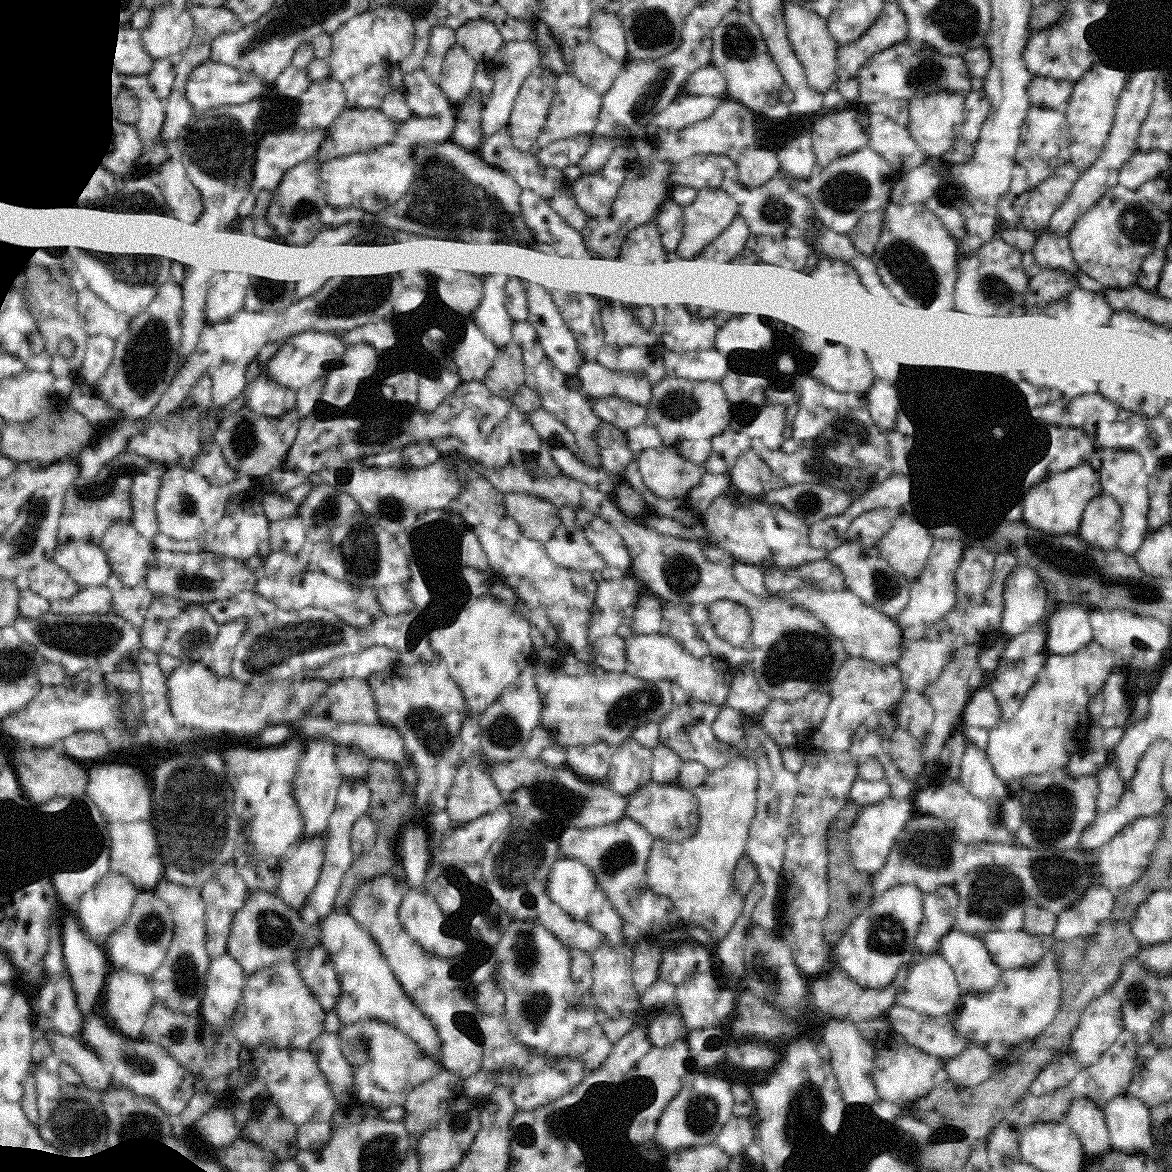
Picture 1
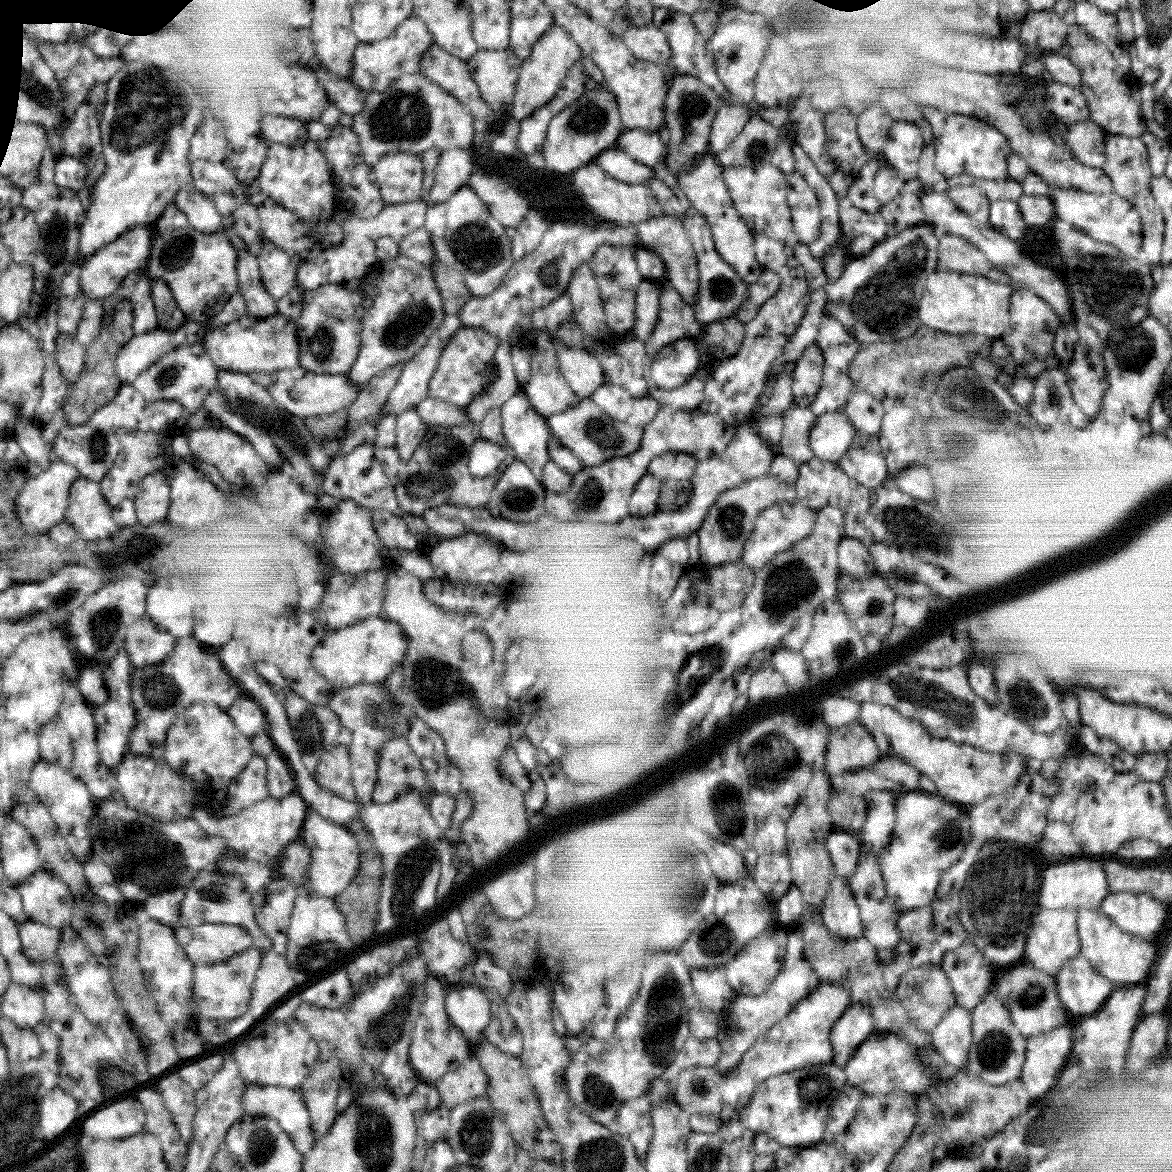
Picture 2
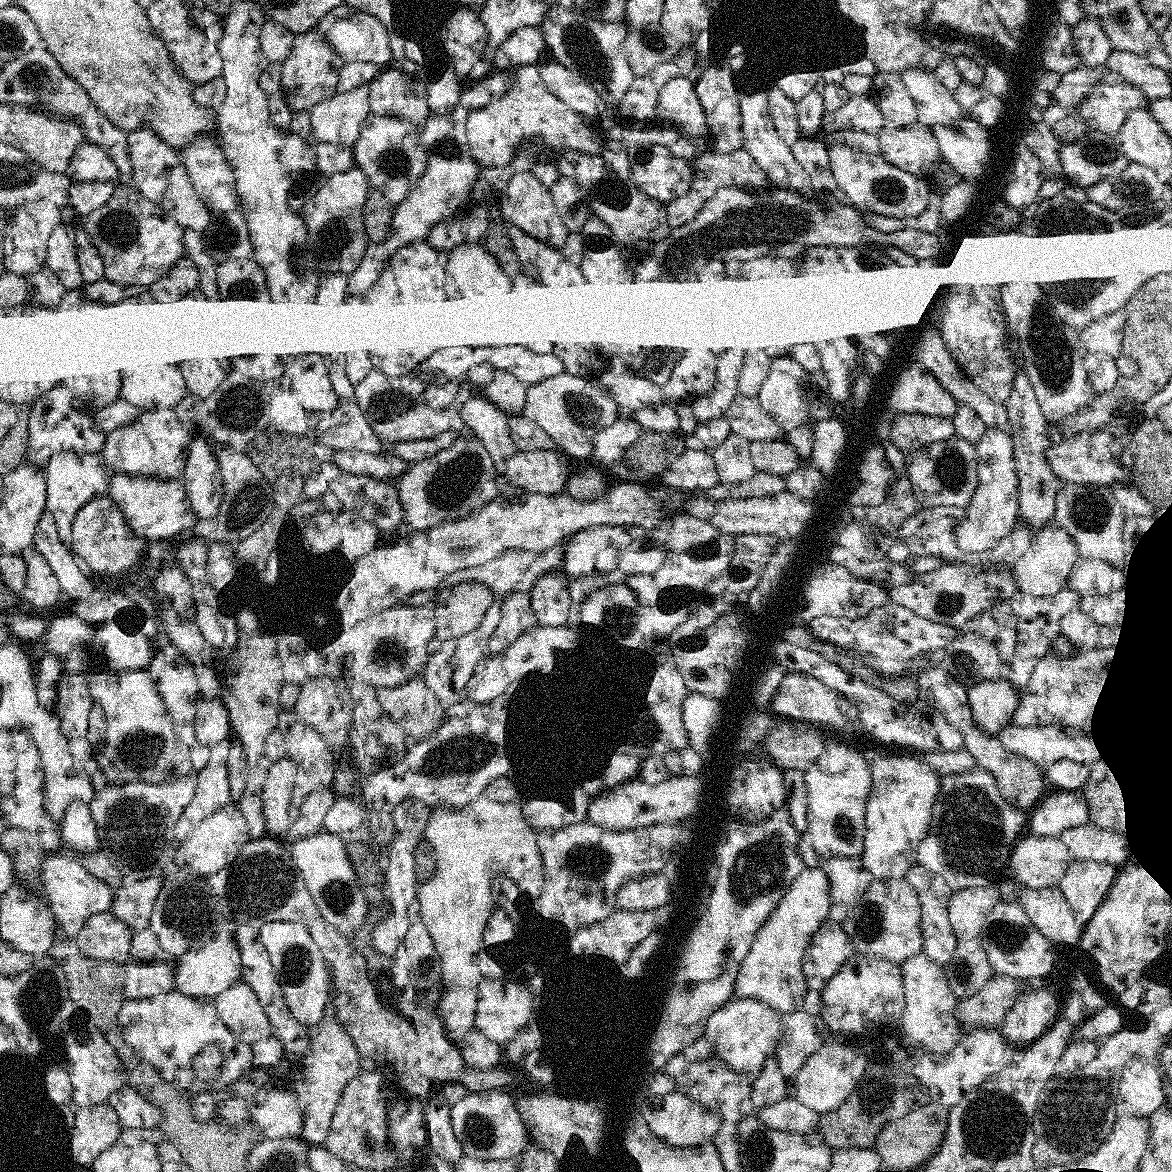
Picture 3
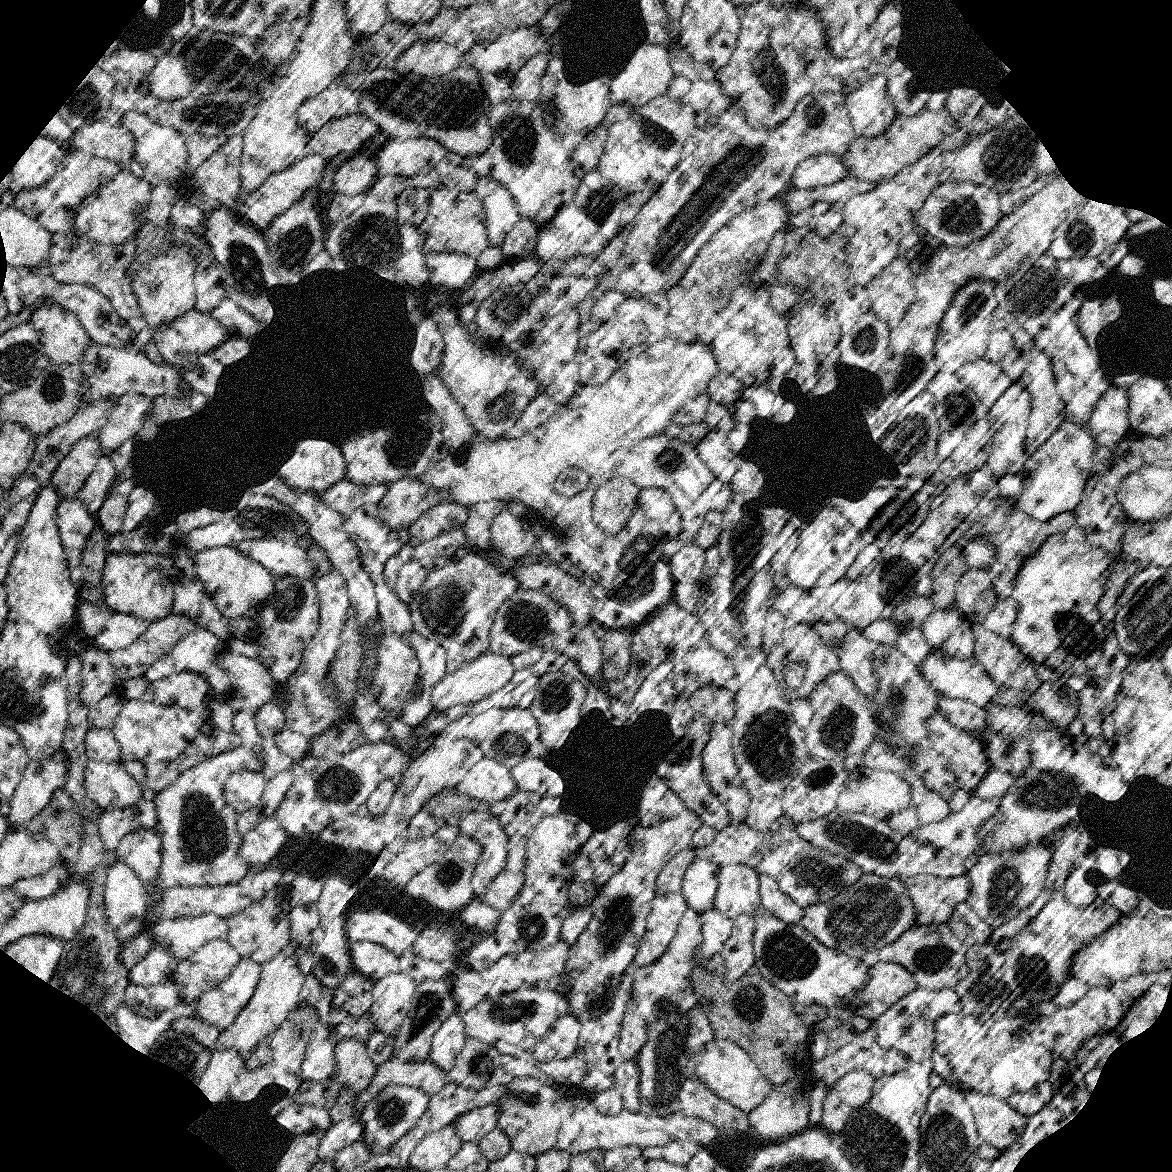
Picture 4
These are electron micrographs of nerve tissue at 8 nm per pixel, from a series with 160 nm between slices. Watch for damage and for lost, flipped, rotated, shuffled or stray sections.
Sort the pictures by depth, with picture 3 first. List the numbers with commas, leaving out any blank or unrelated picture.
3, 1, 2, 4

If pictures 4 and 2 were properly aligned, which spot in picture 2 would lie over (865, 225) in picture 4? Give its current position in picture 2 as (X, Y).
(524, 995)

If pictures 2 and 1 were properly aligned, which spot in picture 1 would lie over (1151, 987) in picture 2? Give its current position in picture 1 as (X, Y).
(44, 896)

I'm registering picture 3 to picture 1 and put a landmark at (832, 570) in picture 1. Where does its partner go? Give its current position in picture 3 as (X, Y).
(363, 547)

